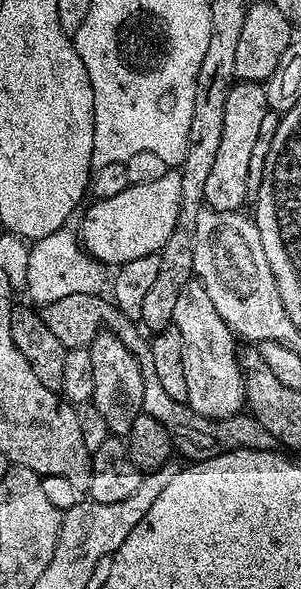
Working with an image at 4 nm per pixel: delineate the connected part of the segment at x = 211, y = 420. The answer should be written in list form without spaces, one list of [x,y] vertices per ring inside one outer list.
[[[138,337],[132,341],[132,348],[136,363],[140,367],[140,375],[144,375],[142,412],[152,415],[152,419],[156,419],[156,423],[164,426],[164,431],[168,431],[170,440],[174,442],[175,450],[179,454],[182,452],[184,456],[190,457],[186,459],[205,459],[241,449],[268,451],[269,449],[277,450],[279,448],[278,440],[272,435],[272,431],[265,429],[264,423],[260,423],[260,419],[250,416],[249,412],[243,411],[231,417],[216,419],[215,417],[200,415],[184,401],[171,399],[164,391],[164,386],[156,375],[150,341],[147,338]]]

